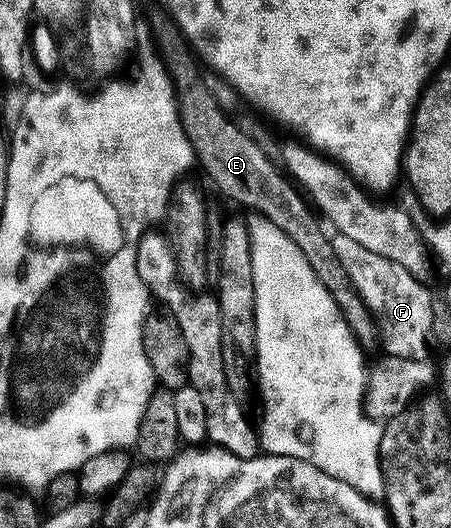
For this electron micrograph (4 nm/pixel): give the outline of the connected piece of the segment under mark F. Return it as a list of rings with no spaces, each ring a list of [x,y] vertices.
[[[335,232],[331,236],[333,253],[337,257],[338,263],[345,271],[345,275],[350,279],[350,283],[357,291],[357,295],[364,301],[371,314],[376,316],[378,337],[387,354],[398,356],[401,359],[413,359],[424,361],[429,358],[426,341],[432,333],[432,295],[427,291],[428,288],[423,282],[416,281],[410,272],[404,269],[403,265],[392,261],[387,257],[382,257],[363,247],[355,240],[346,235]]]

